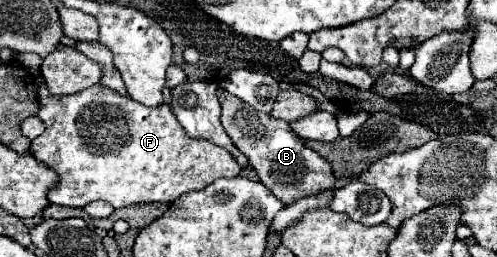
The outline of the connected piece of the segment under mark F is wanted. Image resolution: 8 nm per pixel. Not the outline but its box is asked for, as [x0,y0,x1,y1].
[30,80,240,208]

